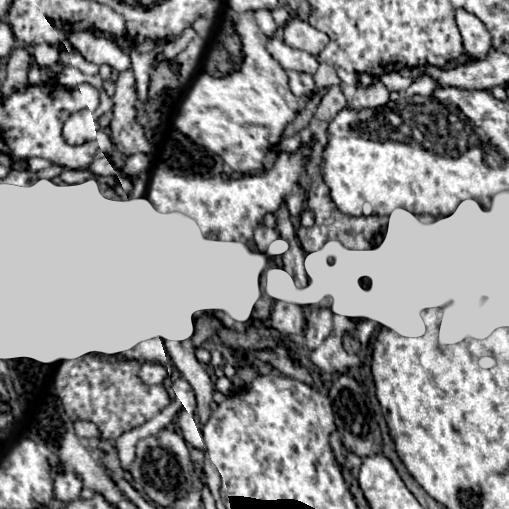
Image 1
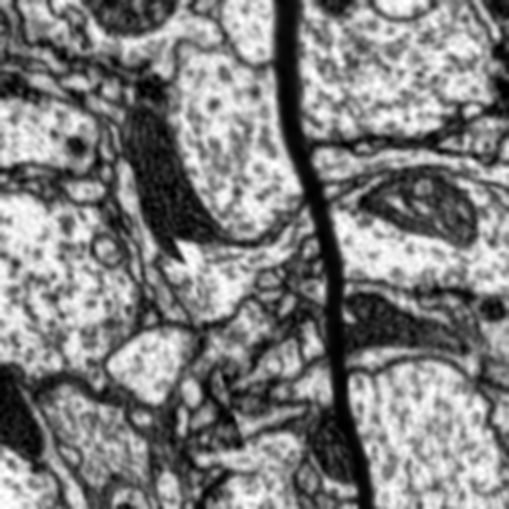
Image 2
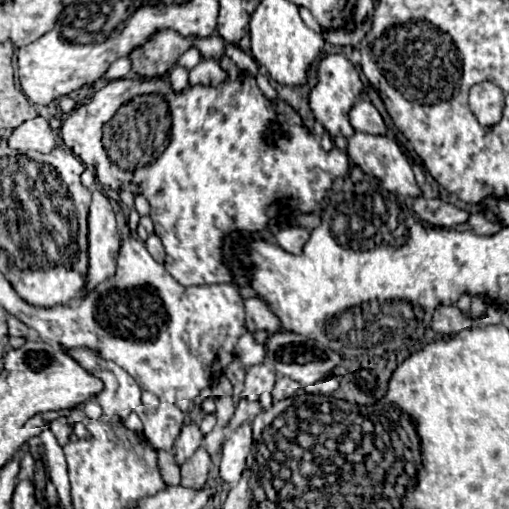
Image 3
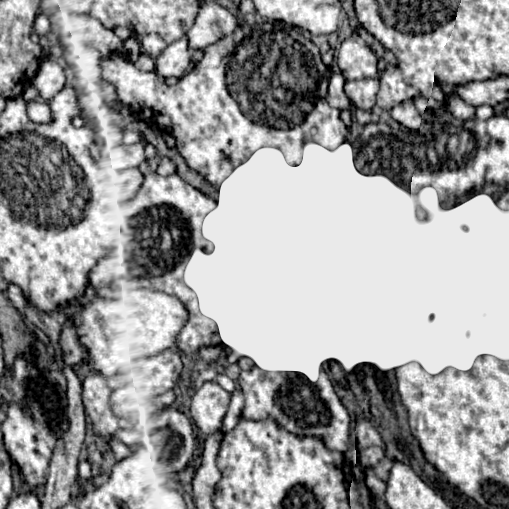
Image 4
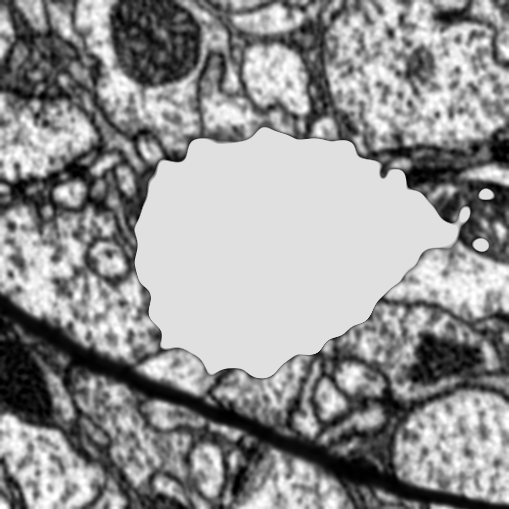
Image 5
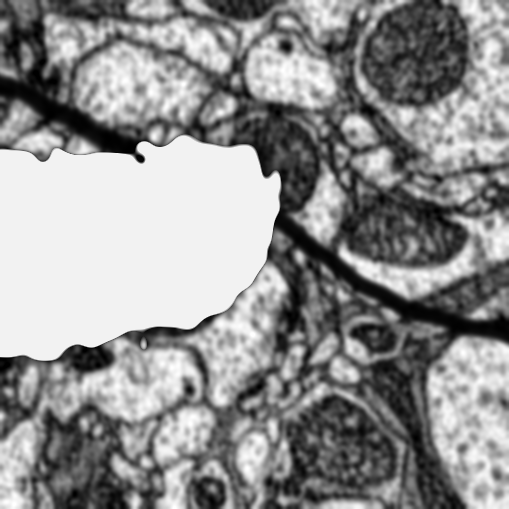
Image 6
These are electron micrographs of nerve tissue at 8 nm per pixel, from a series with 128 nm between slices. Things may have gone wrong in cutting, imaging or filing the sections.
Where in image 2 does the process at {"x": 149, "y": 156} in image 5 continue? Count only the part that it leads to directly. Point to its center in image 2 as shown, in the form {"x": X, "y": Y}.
{"x": 111, "y": 89}

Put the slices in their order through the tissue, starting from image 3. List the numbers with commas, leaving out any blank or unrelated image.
3, 6, 4, 1, 2, 5

